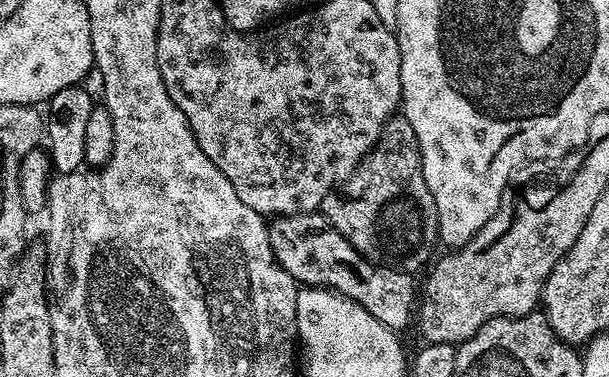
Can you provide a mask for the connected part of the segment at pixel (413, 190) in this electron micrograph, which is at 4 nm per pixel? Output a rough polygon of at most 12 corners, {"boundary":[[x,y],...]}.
{"boundary":[[403,116],[327,196],[372,263],[414,274],[439,241]]}

